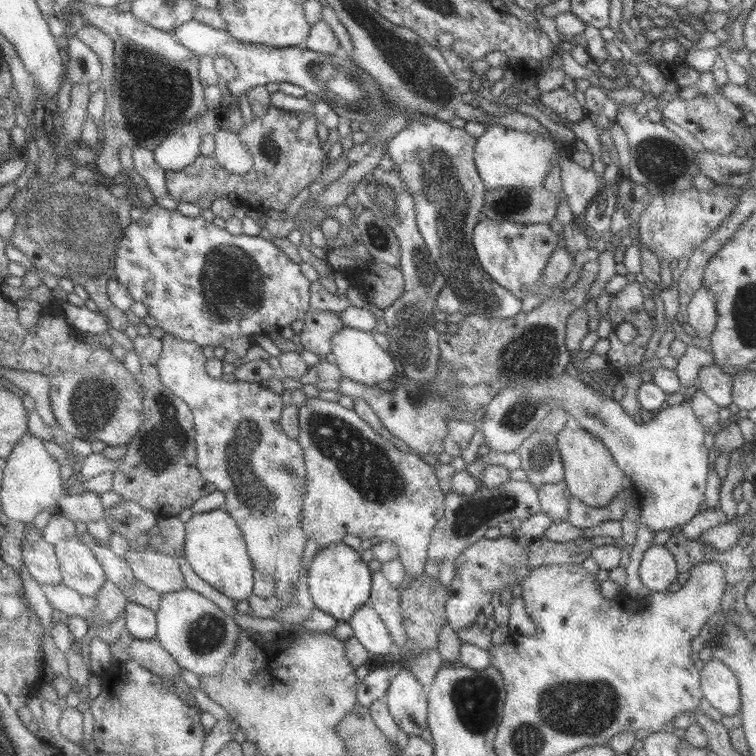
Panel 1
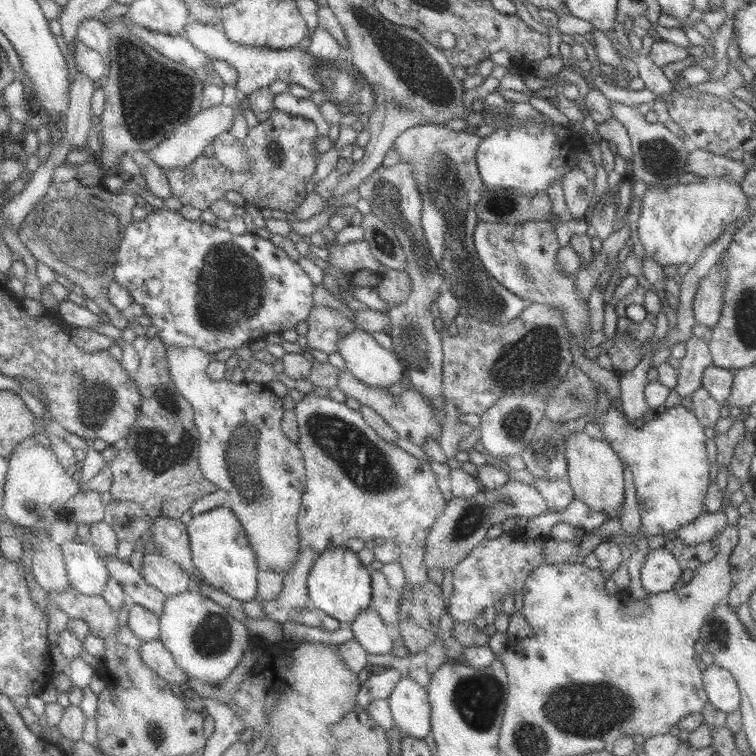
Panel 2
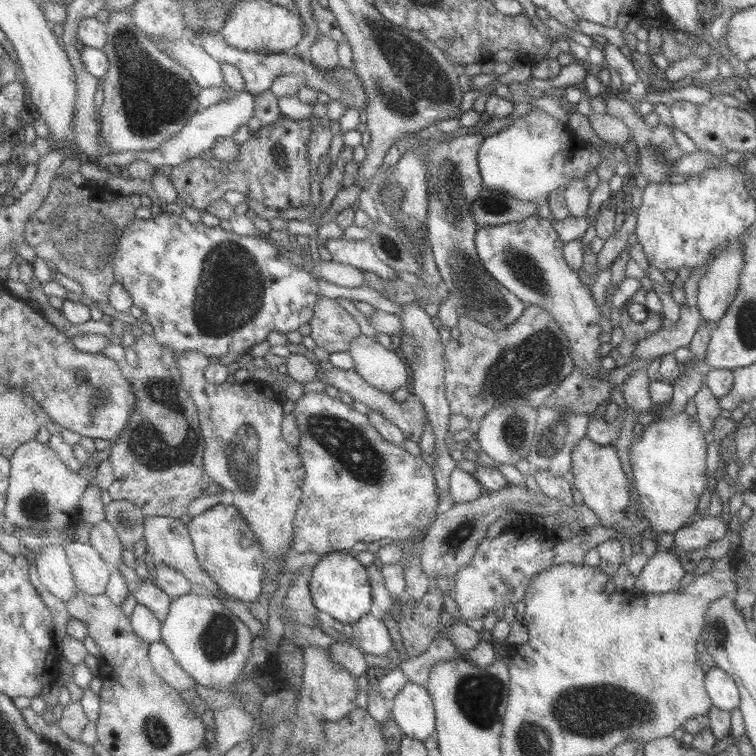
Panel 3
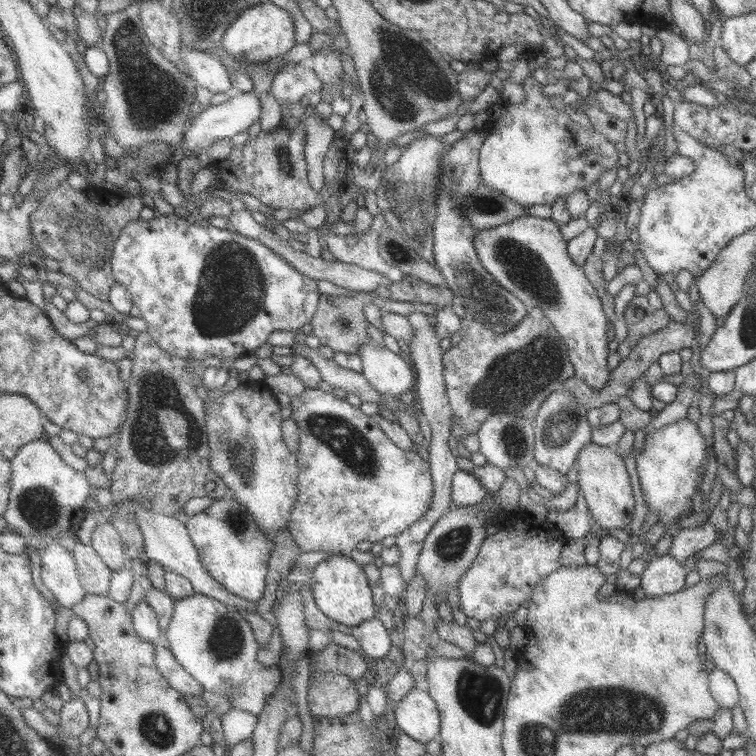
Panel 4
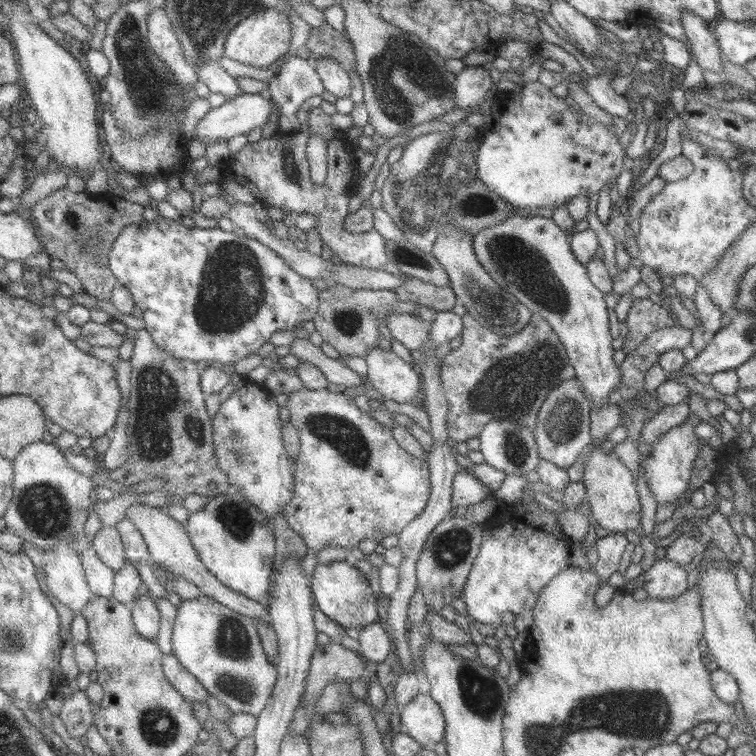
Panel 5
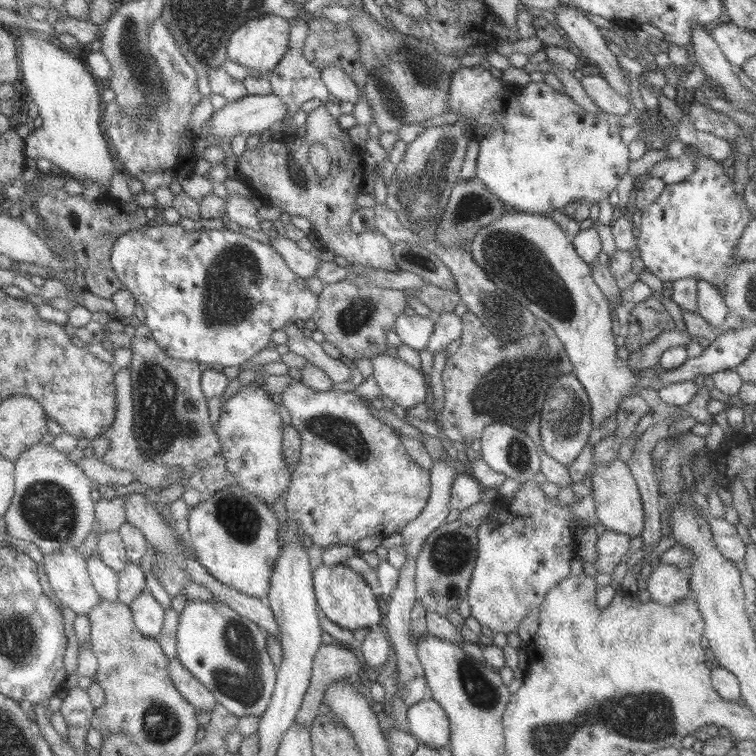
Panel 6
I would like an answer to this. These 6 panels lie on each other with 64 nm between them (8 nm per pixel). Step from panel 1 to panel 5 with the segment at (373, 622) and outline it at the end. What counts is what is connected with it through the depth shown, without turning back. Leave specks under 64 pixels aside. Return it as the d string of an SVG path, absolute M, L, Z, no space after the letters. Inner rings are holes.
M378 621L359 628L357 641L359 647L356 652L361 658L365 658L367 662L385 661L390 648L390 638Z

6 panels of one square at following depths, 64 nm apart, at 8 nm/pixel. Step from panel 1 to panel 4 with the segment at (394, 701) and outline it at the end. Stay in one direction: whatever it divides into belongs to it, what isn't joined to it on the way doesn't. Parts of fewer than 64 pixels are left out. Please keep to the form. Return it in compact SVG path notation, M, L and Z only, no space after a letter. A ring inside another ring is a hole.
M415 687L412 688L399 702L393 704L393 710L400 733L406 734L422 745L437 736L440 725L439 713L427 692L419 691Z

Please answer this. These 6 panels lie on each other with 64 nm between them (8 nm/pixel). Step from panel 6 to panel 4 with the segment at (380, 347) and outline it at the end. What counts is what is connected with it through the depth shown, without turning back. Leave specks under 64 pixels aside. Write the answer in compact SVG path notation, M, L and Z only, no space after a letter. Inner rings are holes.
M378 286L370 293L355 293L348 297L345 295L320 295L318 297L316 311L309 322L312 326L311 334L314 334L318 338L319 344L327 346L333 353L357 353L358 346L364 342L368 342L368 340L371 341L365 331L368 322L363 316L363 306L371 303L374 296L388 297L388 288L386 286Z

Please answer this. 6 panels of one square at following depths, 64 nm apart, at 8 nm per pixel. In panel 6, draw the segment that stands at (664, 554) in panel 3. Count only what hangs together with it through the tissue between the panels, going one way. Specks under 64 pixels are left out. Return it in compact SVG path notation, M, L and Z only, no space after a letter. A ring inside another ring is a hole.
M660 564L646 579L650 600L661 606L671 606L690 594L687 573L675 566Z

